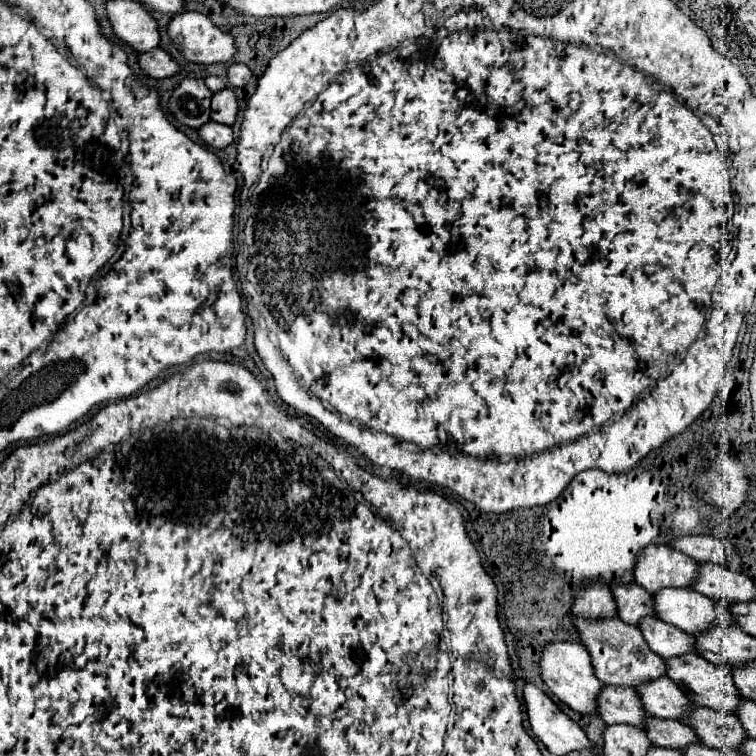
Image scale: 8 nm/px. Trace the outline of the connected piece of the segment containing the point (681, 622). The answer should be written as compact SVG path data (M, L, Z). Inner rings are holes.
M665 587L653 595L655 615L685 633L697 633L711 625L719 625L715 603L697 593L693 587L673 589Z

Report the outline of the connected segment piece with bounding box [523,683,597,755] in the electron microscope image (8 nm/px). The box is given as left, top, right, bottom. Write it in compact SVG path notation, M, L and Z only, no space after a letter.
M525 683L523 701L527 705L529 725L535 737L553 753L567 755L573 749L597 749L585 731L571 721L539 687Z

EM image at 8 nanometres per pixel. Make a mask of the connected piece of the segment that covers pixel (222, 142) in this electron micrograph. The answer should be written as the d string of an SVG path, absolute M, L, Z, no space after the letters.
M209 121L205 127L197 129L197 133L199 133L199 137L201 137L207 145L211 145L211 147L215 147L215 149L223 149L223 147L227 147L227 145L233 141L233 131L231 131L231 127L221 125L221 123L215 123L215 121Z

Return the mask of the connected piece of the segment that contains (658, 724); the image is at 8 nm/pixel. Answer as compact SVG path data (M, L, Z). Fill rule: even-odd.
M649 715L643 731L649 737L649 741L653 741L653 745L659 747L685 749L689 743L699 741L697 735L681 721L661 721L659 717L649 717Z

